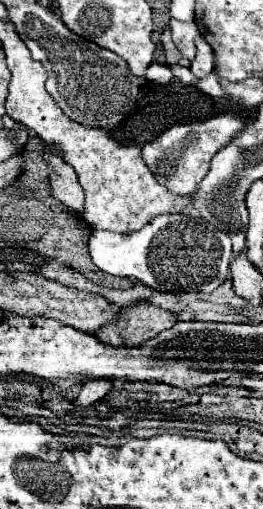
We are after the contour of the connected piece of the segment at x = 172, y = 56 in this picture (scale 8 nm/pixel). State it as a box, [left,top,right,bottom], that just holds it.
[161,31,181,65]

